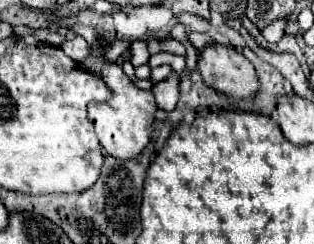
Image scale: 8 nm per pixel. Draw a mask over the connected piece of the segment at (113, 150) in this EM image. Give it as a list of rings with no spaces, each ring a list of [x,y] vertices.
[[[91,51],[91,55],[83,61],[83,67],[91,73],[101,75],[101,79],[113,89],[113,97],[107,103],[95,103],[89,107],[89,119],[95,125],[97,137],[105,149],[107,155],[121,159],[121,161],[129,161],[135,159],[143,153],[143,149],[149,145],[151,135],[153,135],[153,123],[155,123],[155,115],[159,111],[155,97],[151,91],[143,91],[139,89],[121,69],[121,65],[117,63],[105,63],[101,57],[101,51]]]

